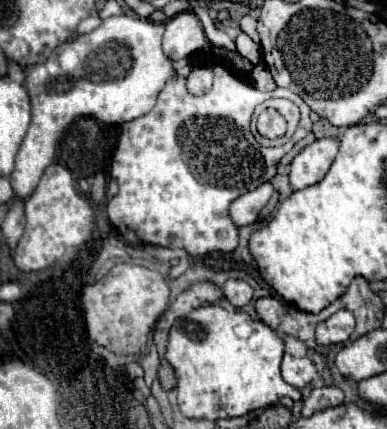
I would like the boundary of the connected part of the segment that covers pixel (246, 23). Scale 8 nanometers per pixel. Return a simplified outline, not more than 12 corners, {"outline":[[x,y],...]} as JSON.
{"outline":[[251,16],[241,18],[243,30],[253,42],[259,44],[255,26],[257,20]]}

